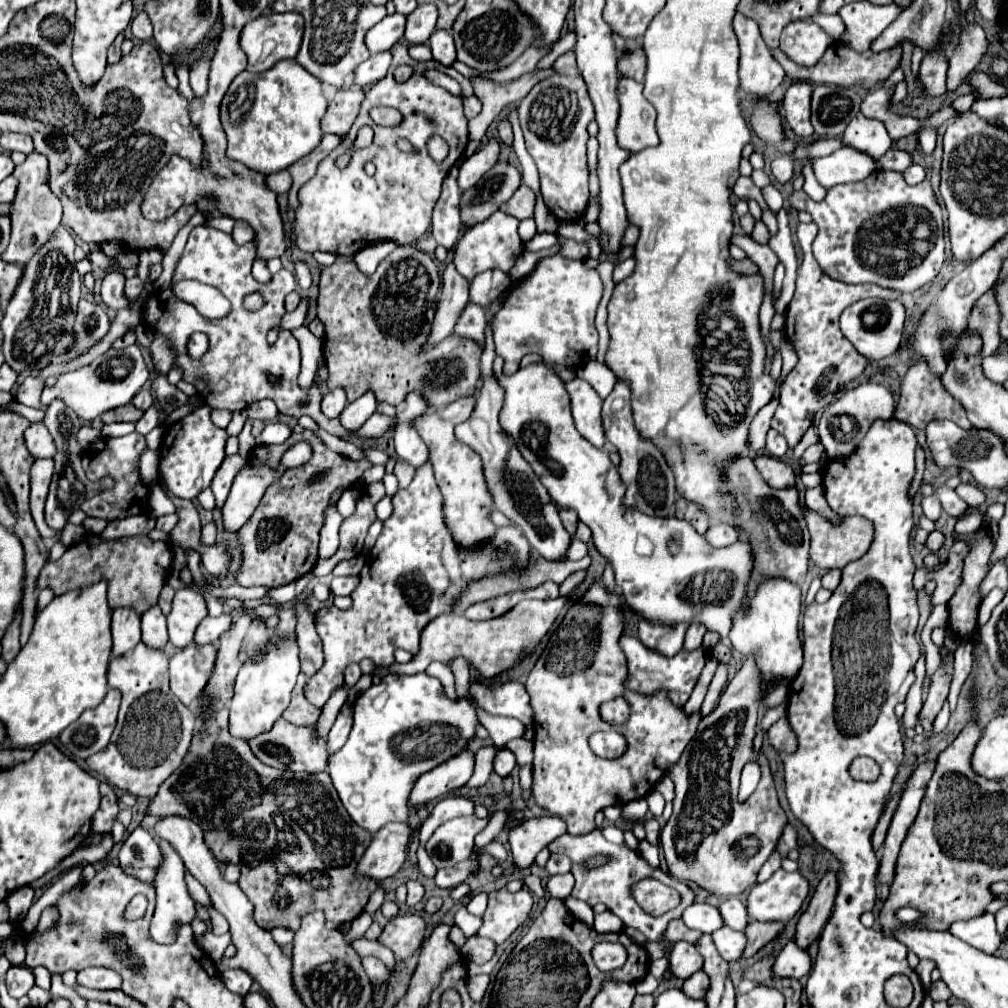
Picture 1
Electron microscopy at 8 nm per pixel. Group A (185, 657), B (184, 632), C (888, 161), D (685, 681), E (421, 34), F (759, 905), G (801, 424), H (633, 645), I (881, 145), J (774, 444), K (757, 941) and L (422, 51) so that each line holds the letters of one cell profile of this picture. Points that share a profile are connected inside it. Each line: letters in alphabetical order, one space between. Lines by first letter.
A
B
C
D H
E
F
G
I
J
K
L

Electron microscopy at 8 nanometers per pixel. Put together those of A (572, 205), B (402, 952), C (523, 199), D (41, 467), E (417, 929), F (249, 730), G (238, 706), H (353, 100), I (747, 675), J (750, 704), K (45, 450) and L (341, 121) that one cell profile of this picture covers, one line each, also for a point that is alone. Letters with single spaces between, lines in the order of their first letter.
A
B E
C
D
F G
H L
I J
K

